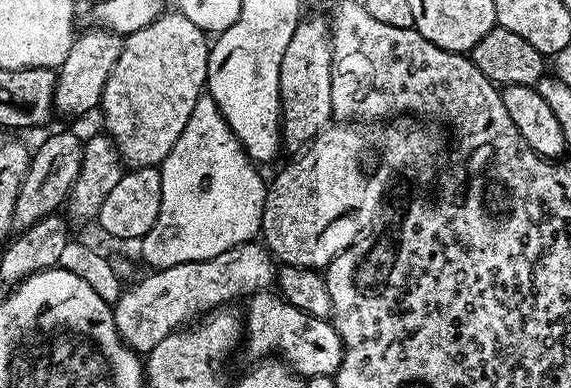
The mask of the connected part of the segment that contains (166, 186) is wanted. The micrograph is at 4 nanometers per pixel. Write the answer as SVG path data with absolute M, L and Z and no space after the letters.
M203 95L196 103L196 107L192 107L192 115L188 115L188 123L180 139L176 139L170 154L161 161L160 168L162 170L160 215L152 231L148 231L148 235L140 241L142 257L150 267L167 269L185 261L212 259L224 251L235 249L237 245L253 242L259 236L267 182L265 180L262 182L262 177L258 174L259 166L251 161L209 95Z

